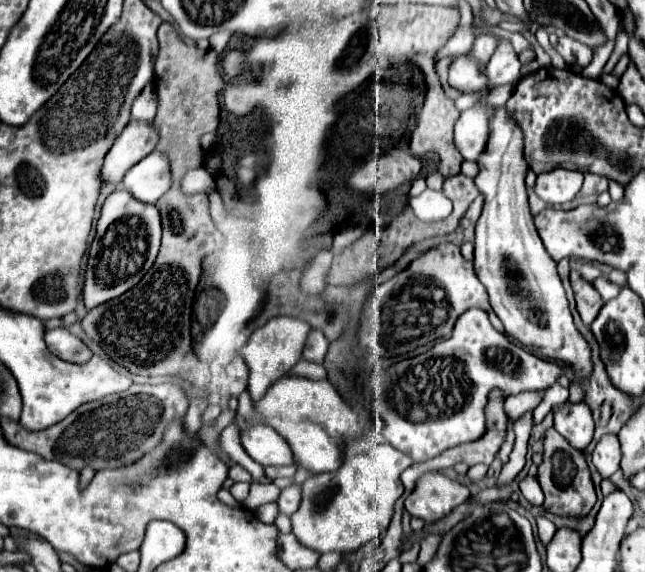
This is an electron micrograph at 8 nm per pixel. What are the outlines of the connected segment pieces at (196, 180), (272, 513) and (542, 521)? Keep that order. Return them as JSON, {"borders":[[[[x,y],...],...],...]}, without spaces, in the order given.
{"borders":[[[[196,167],[190,169],[184,177],[182,177],[182,191],[186,195],[196,195],[196,193],[206,193],[210,195],[214,191],[214,177],[204,169],[204,167]]],[[[268,503],[268,505],[258,507],[256,513],[258,513],[258,517],[260,517],[264,523],[272,523],[272,521],[276,519],[276,515],[278,515],[278,507],[276,507],[276,503]]],[[[536,517],[536,523],[538,523],[538,535],[540,535],[540,539],[542,539],[544,543],[548,543],[548,541],[552,539],[554,531],[556,531],[554,523],[548,521],[546,517]]]]}

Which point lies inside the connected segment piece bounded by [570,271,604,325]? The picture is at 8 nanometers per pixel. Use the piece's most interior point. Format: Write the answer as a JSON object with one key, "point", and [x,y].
{"point":[588,302]}

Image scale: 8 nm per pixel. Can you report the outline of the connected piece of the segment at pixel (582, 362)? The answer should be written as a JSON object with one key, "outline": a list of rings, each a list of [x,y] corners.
{"outline":[[[494,107],[490,117],[490,137],[478,157],[478,175],[474,185],[484,195],[482,215],[476,223],[474,269],[480,283],[490,295],[490,305],[510,337],[524,347],[536,349],[542,357],[564,361],[576,371],[576,381],[570,383],[570,401],[578,403],[586,395],[586,381],[594,369],[590,343],[576,329],[562,281],[556,271],[556,261],[548,255],[534,227],[528,193],[524,159],[524,133],[504,107]]]}

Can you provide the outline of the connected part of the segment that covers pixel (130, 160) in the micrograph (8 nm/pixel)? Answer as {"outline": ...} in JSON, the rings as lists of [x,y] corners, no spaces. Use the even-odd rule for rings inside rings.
{"outline":[[[128,123],[126,129],[118,135],[112,149],[104,157],[100,179],[104,183],[122,183],[130,167],[142,161],[148,153],[154,151],[158,143],[158,133],[154,133],[152,123]]]}

